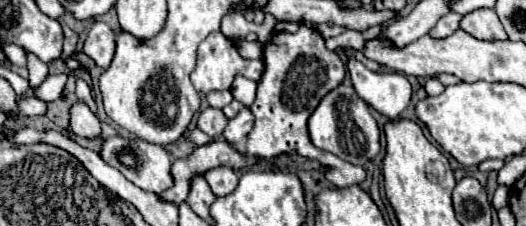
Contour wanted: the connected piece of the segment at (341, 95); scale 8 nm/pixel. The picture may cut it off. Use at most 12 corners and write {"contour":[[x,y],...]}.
{"contour":[[349,84],[309,118],[317,148],[357,166],[381,150],[379,126]]}

